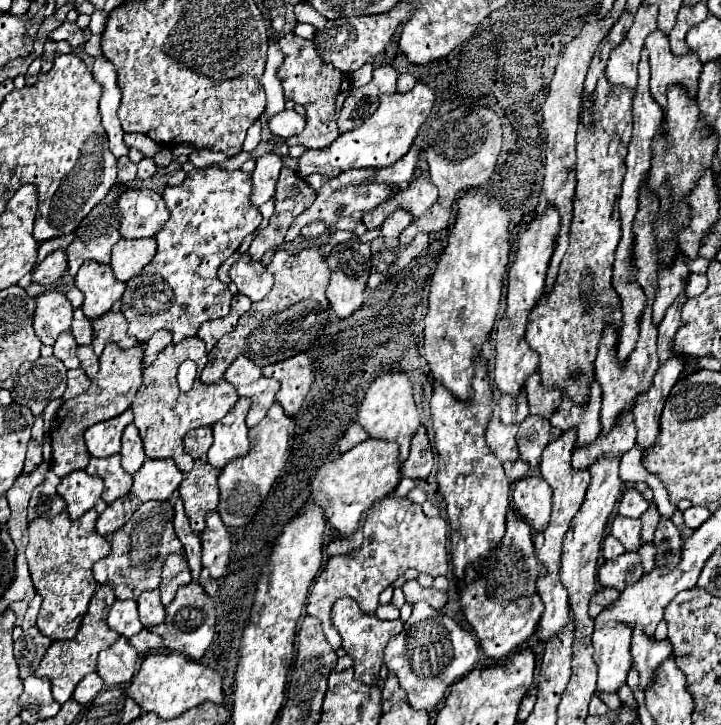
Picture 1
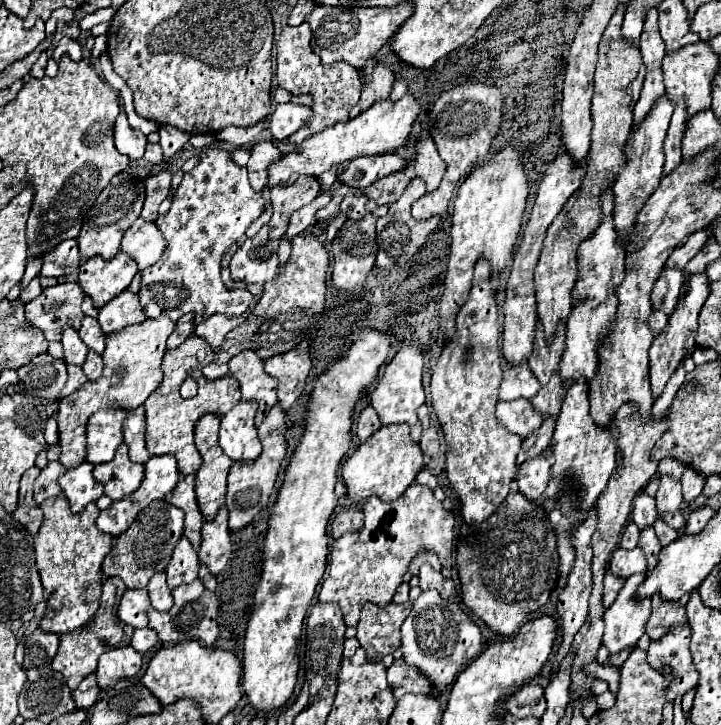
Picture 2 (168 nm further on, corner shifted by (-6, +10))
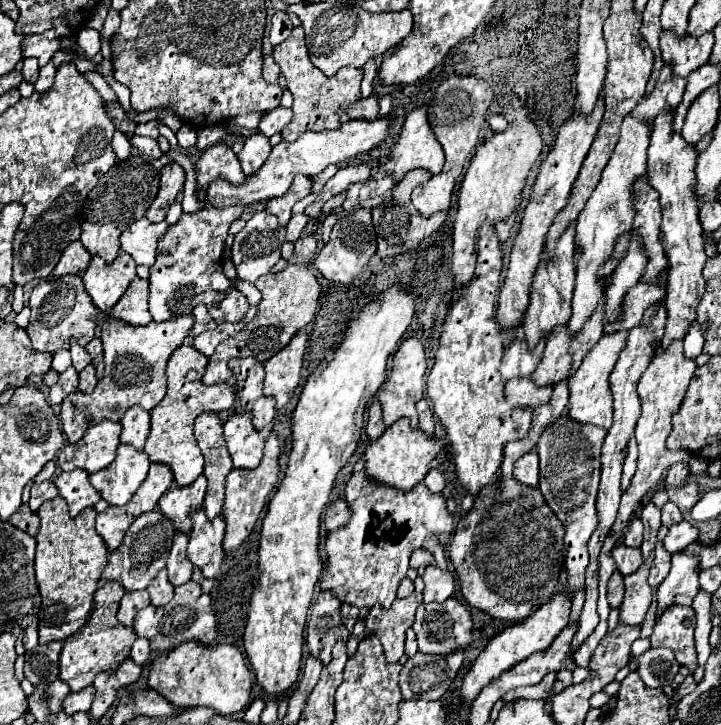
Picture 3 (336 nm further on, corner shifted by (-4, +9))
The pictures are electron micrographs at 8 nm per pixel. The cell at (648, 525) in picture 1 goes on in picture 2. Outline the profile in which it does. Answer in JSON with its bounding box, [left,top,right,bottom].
[656,476,682,516]

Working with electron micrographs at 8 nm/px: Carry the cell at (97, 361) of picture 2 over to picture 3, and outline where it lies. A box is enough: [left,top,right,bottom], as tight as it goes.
[78,365,96,393]

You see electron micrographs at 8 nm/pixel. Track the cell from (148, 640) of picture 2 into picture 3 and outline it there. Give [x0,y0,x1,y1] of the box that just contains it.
[130,637,150,665]

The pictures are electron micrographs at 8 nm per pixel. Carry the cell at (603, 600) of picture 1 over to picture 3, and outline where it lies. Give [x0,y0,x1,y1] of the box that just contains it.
[608,571,624,609]

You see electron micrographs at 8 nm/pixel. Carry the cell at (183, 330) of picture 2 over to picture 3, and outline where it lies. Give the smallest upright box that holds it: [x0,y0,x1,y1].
[184,305,216,345]

